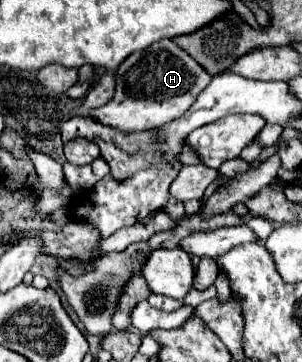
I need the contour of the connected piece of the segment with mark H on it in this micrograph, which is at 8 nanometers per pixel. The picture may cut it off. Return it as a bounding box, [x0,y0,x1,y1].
[88,40,212,132]

